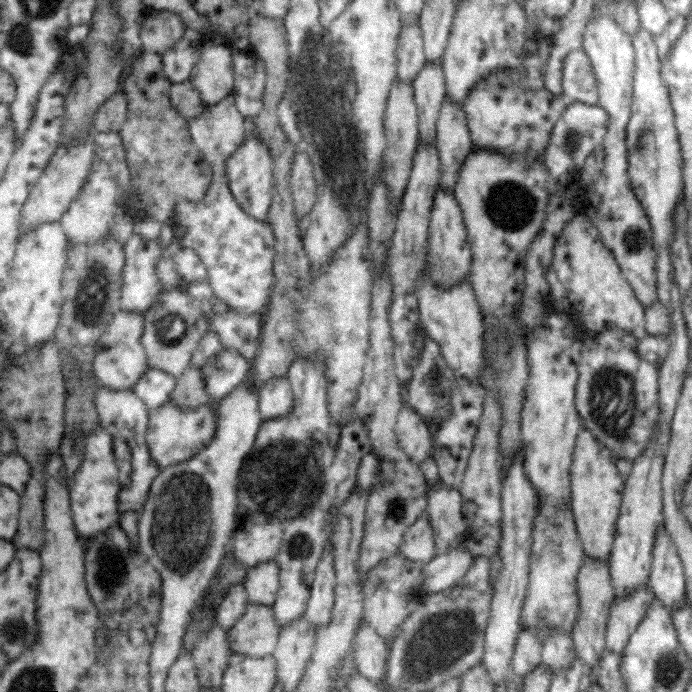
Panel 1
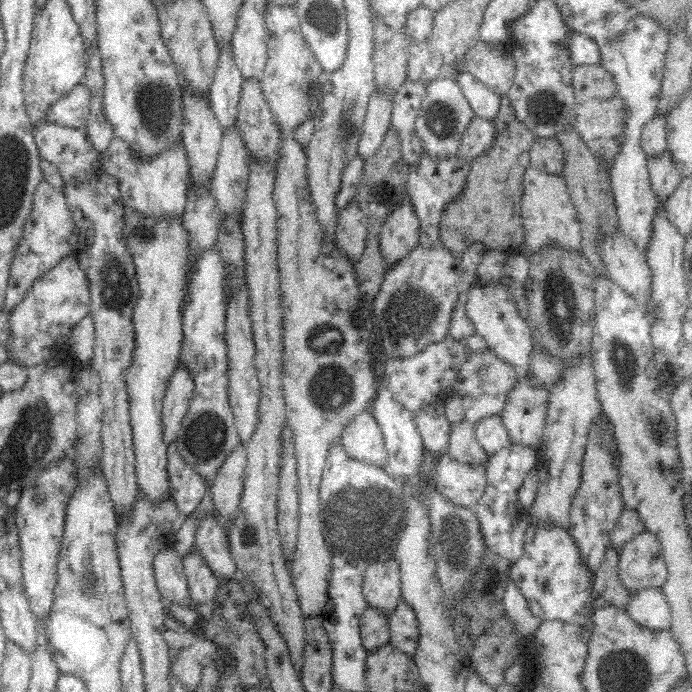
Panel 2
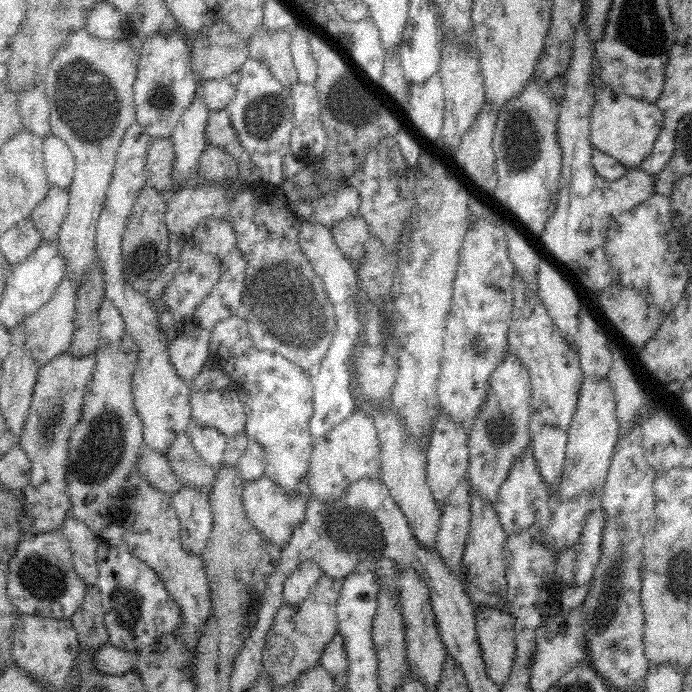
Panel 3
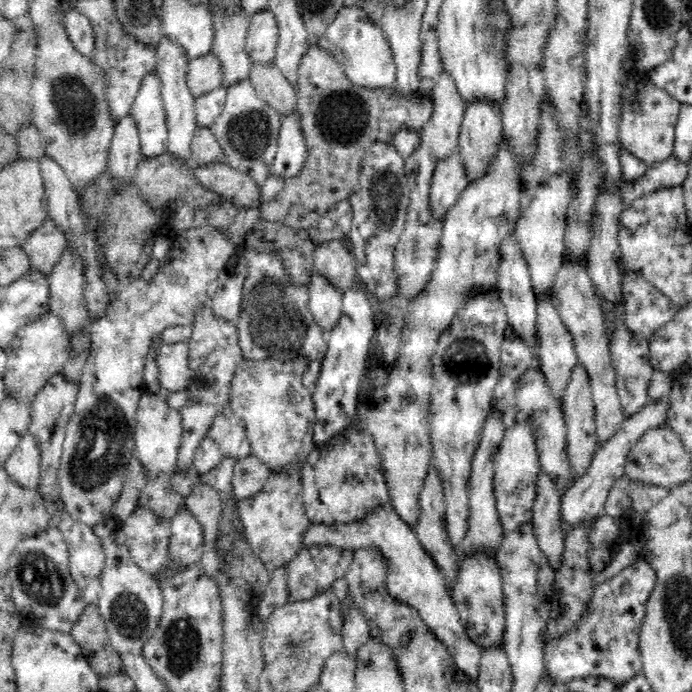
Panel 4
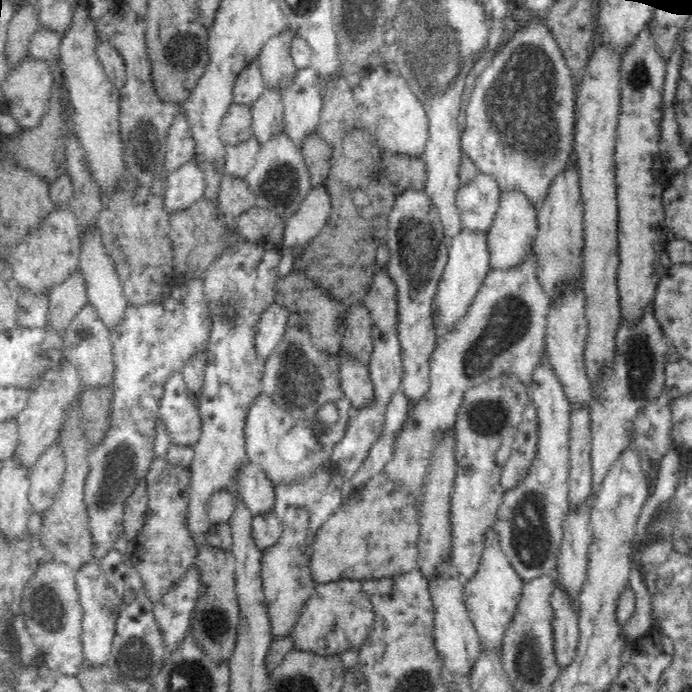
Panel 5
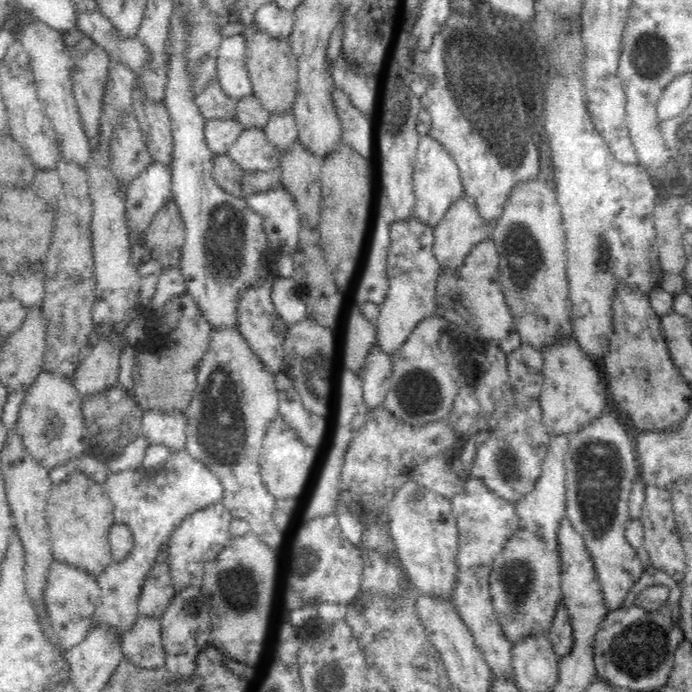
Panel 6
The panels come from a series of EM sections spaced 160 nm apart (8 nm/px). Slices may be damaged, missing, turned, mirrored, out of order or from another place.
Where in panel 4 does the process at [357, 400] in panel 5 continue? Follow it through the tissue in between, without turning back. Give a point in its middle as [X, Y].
[326, 302]

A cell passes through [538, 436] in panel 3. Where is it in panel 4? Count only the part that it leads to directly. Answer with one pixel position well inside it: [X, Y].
[547, 511]

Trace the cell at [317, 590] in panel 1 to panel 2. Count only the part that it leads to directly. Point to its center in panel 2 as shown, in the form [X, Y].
[316, 679]

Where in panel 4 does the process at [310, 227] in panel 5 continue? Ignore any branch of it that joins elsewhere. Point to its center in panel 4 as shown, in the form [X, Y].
[291, 158]

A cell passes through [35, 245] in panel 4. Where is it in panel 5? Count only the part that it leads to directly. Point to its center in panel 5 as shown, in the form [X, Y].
[71, 296]

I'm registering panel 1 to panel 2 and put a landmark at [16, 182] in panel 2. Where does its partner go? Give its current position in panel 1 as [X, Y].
[641, 163]

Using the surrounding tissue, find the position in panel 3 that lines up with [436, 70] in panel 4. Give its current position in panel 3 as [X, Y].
[422, 84]

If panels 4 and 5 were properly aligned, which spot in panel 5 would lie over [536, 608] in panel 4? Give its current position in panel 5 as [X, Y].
[539, 669]

